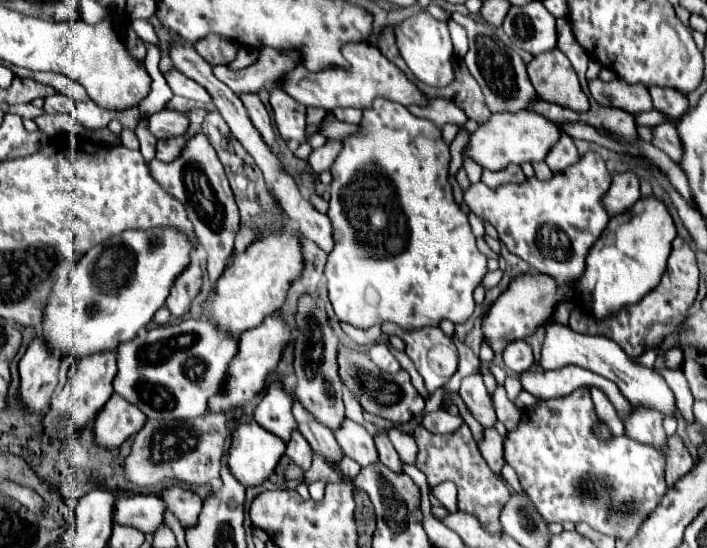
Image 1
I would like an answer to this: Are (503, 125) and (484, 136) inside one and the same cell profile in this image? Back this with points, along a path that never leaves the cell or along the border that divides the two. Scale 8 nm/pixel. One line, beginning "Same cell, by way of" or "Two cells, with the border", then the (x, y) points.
Same cell, by way of (492, 127)

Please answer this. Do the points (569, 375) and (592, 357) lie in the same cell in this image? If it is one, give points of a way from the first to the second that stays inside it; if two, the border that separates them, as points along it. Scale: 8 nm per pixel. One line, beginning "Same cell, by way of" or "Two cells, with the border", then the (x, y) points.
Two cells, with the border (543, 370), (554, 371), (555, 369), (565, 367), (565, 365), (578, 365), (609, 380)

